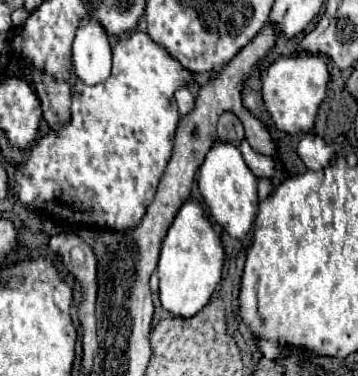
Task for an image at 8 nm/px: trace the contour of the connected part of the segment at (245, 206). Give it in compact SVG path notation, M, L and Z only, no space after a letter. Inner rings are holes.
M215 143L199 169L197 183L199 183L199 191L205 199L205 205L211 211L213 219L231 237L243 239L255 221L259 197L257 197L257 177L247 167L239 147L233 143Z

